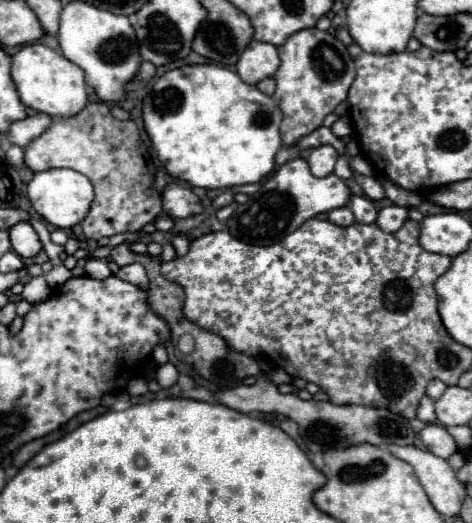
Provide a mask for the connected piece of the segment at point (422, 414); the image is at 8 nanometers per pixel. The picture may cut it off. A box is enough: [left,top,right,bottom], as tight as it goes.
[417,395,435,423]

